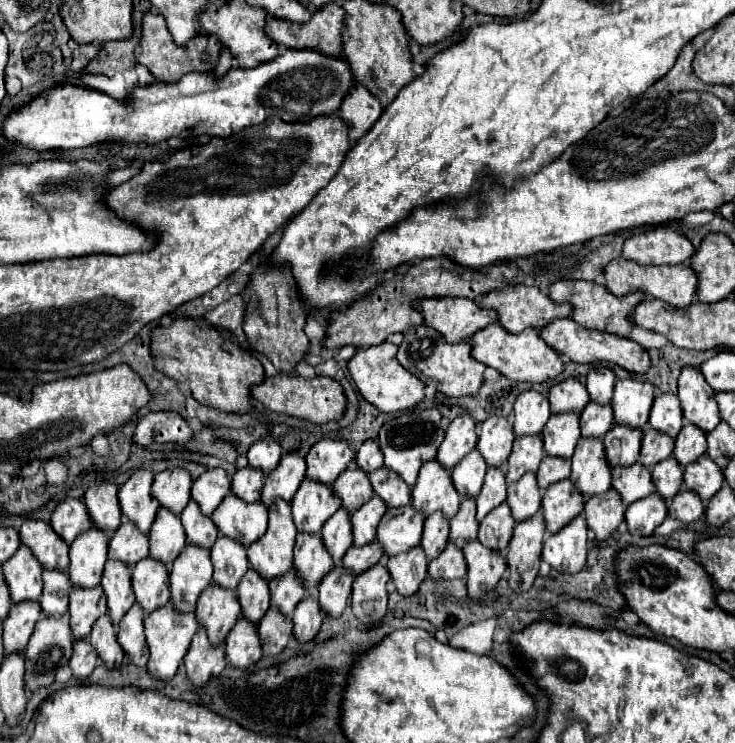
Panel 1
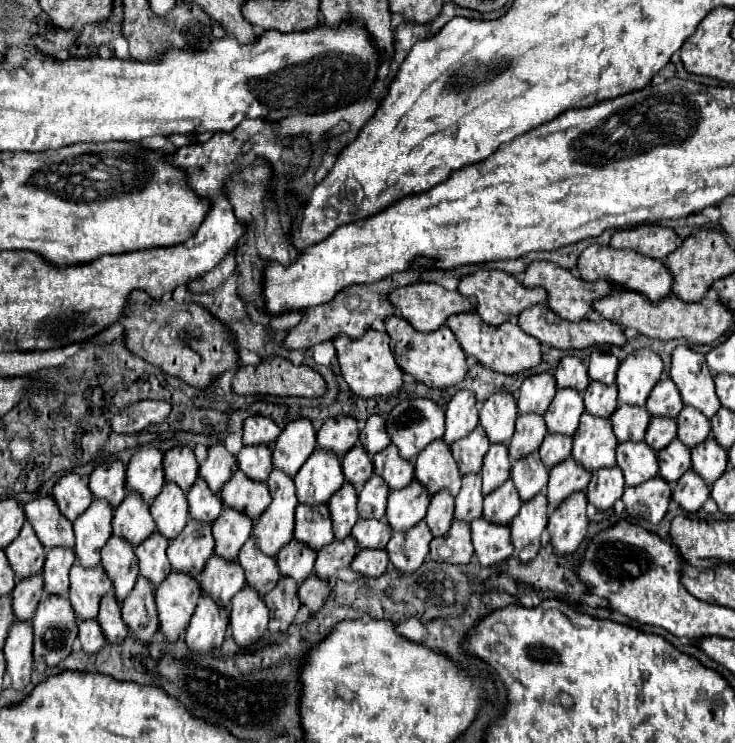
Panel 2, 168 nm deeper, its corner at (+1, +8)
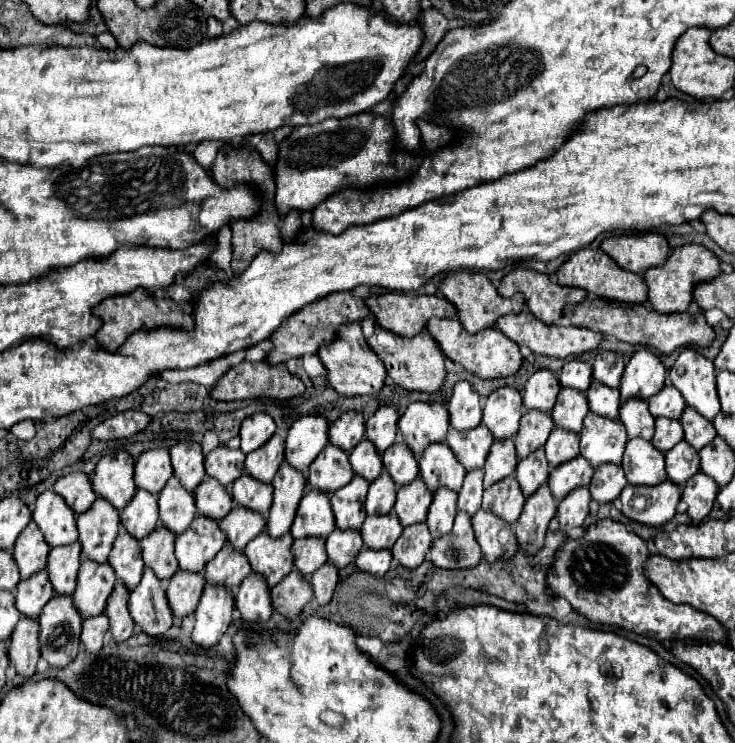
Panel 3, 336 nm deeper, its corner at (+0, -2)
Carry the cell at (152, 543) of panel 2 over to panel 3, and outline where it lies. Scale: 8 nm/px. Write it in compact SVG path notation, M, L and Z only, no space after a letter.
M159 526L141 540L141 556L147 568L153 568L161 582L167 582L179 568L173 554L175 536L167 528Z

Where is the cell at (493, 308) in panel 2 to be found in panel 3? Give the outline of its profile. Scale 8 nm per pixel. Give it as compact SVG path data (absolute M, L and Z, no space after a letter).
M453 272L453 276L449 274L441 284L439 284L439 290L441 294L457 306L459 310L459 320L461 324L465 326L467 332L471 334L477 334L481 330L487 330L491 326L497 324L497 320L501 316L507 316L507 314L517 314L517 312L523 312L525 310L525 296L521 294L515 294L513 298L503 298L499 296L497 288L489 282L489 278L481 272Z

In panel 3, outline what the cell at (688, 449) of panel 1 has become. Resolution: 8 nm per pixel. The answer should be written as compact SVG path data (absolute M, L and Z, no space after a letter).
M685 408L683 416L681 416L681 424L685 430L685 440L695 450L701 450L703 446L707 446L717 436L715 426L709 420L705 420L699 412L695 412L693 408Z

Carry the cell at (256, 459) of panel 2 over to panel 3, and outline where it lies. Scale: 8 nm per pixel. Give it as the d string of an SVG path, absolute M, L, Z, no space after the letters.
M275 434L267 444L247 454L247 460L245 460L247 474L265 484L273 482L273 476L283 464L283 450L285 450L285 442Z

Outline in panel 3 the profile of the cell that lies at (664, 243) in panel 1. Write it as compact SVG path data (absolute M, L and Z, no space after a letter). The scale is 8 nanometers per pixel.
M659 232L611 236L601 242L601 250L621 268L641 274L651 266L661 266L669 258L669 242Z

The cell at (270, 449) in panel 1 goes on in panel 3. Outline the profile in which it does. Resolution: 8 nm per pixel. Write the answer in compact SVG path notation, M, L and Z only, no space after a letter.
M253 414L241 424L241 452L249 454L261 448L275 434L275 422L269 414Z

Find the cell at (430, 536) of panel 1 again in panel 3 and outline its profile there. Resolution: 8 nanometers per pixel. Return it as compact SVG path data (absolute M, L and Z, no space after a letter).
M439 488L433 494L433 502L429 506L429 514L425 520L433 538L441 538L451 532L453 520L457 514L455 504L457 504L457 494L449 488Z

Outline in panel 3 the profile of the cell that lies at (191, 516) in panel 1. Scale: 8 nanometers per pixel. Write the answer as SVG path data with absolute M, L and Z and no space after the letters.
M205 478L195 490L195 506L201 516L221 520L233 508L233 500L217 480Z

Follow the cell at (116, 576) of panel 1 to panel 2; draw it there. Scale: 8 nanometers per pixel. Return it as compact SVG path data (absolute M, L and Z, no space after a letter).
M110 536L102 548L102 568L108 572L118 600L130 594L138 578L138 558L122 536Z

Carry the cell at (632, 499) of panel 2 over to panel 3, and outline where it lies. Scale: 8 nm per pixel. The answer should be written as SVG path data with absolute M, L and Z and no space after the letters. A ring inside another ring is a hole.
M665 480L663 484L657 484L653 488L645 488L645 486L631 486L627 484L625 490L619 496L621 504L623 504L623 514L635 522L647 524L647 526L663 526L665 522L669 522L675 516L675 508L681 500L681 488L677 484L673 484L671 480ZM635 496L643 496L647 500L647 508L643 512L635 512L631 500Z

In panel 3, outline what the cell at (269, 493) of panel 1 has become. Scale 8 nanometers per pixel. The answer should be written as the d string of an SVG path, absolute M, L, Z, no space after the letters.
M323 416L299 418L285 440L285 462L299 472L307 472L311 462L317 458L327 440L329 422Z

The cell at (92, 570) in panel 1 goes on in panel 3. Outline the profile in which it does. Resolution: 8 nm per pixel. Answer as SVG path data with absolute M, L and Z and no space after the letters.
M97 498L93 506L77 516L79 542L85 558L105 564L119 530L119 510L107 500Z

